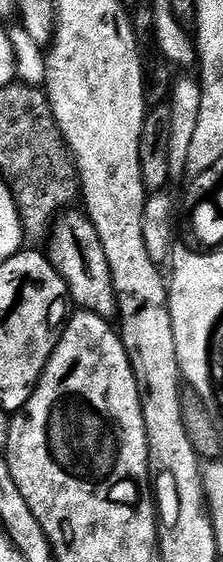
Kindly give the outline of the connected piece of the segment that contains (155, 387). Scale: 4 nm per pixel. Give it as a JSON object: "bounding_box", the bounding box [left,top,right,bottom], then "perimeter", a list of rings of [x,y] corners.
{"bounding_box":[120,305,204,520],"perimeter":[[[128,305],[128,310],[123,313],[121,319],[123,321],[120,334],[124,345],[130,351],[138,351],[136,359],[145,391],[144,422],[148,427],[155,458],[159,464],[161,461],[163,467],[172,475],[180,519],[197,520],[202,515],[200,513],[204,505],[204,483],[200,471],[202,463],[189,438],[187,425],[184,424],[184,376],[177,353],[179,338],[172,313],[169,309],[164,309],[164,305]]]}

